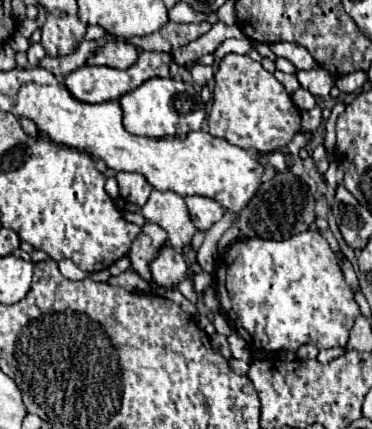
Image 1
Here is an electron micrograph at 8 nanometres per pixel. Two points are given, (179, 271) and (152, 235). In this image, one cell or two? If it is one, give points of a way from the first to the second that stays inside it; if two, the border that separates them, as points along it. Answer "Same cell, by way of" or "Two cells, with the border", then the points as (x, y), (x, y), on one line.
Two cells, with the border (153, 285), (150, 265), (152, 265), (152, 263), (156, 261), (157, 256), (160, 254), (160, 251), (164, 249), (164, 245), (167, 244)

